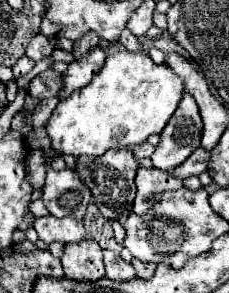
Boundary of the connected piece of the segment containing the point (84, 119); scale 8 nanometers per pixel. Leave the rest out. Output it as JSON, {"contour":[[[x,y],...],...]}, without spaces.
{"contour":[[[114,52],[106,58],[104,68],[92,78],[92,82],[68,98],[60,100],[54,108],[50,120],[46,122],[46,134],[52,142],[52,150],[56,154],[72,154],[72,156],[102,156],[110,148],[128,148],[146,142],[150,134],[160,134],[164,124],[174,114],[184,92],[182,80],[168,68],[158,66],[146,52]]]}

